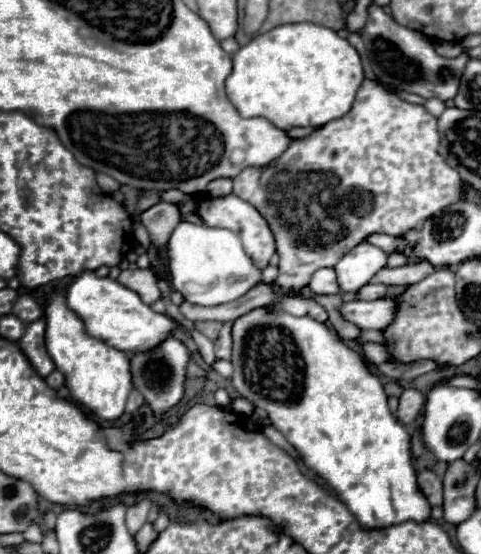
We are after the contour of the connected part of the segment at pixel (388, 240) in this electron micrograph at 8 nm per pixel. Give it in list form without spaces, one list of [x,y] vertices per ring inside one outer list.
[[[371,234],[367,238],[367,242],[388,253],[402,252],[407,246],[407,242],[403,238],[393,238],[393,236],[387,236],[387,234]]]

